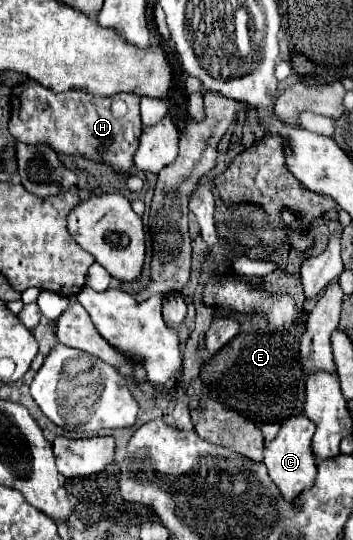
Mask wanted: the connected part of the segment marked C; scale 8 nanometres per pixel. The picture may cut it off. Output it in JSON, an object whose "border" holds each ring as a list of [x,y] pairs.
{"border":[[[295,416],[295,418],[289,418],[283,424],[277,438],[265,446],[263,462],[269,470],[269,476],[275,482],[275,486],[279,488],[281,496],[285,500],[289,500],[291,504],[297,504],[295,500],[299,498],[299,494],[313,486],[313,480],[317,475],[316,460],[311,449],[313,432],[315,432],[315,424],[311,424],[311,420],[307,420],[305,416]]]}

